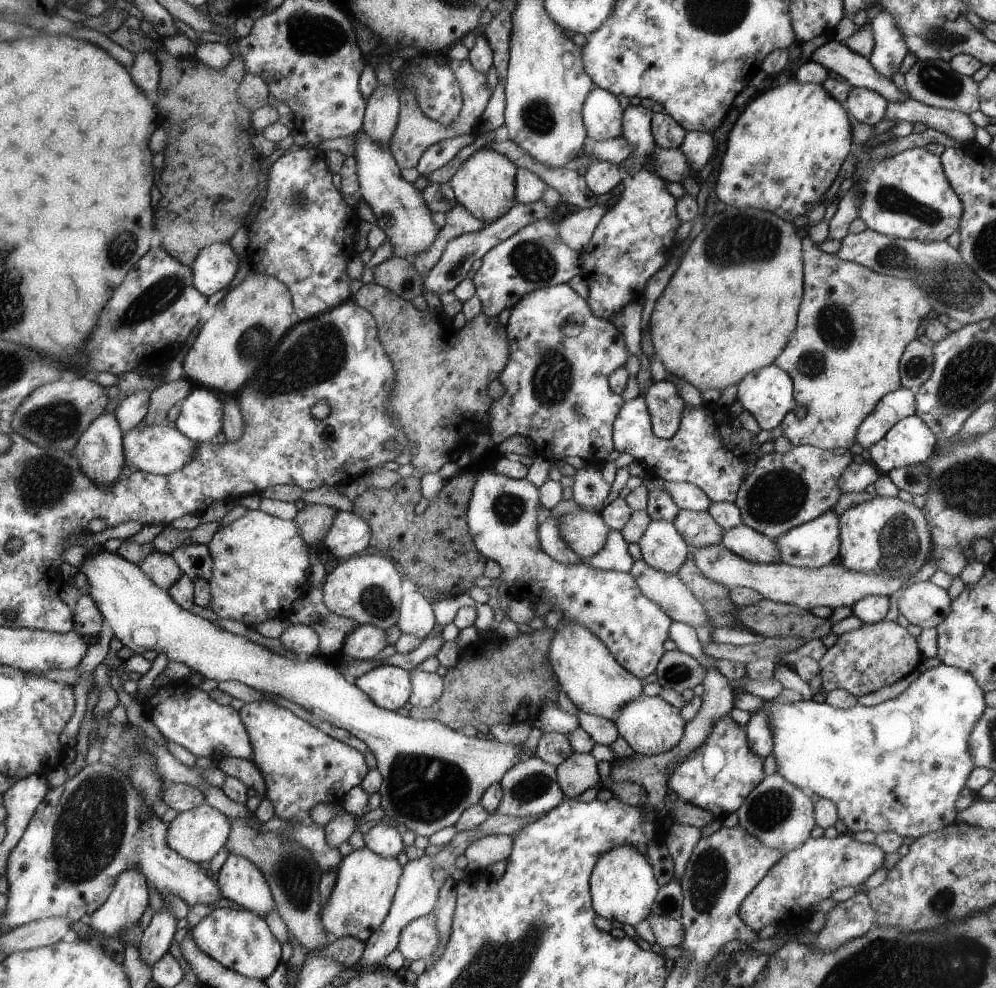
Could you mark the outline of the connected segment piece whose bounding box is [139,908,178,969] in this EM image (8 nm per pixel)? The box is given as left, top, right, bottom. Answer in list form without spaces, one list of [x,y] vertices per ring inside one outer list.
[[[165,908],[154,914],[152,921],[144,930],[141,938],[140,960],[153,969],[171,948],[171,942],[177,932],[177,918]]]

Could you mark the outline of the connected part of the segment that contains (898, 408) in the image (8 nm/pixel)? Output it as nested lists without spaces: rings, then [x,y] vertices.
[[[897,388],[885,394],[875,407],[857,426],[855,443],[863,449],[870,448],[878,442],[899,420],[911,416],[915,412],[915,394],[917,389]]]

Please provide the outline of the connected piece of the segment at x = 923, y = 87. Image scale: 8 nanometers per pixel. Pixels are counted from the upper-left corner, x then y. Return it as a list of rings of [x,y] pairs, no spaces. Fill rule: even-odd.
[[[940,59],[917,60],[903,76],[905,91],[909,94],[910,99],[920,104],[962,114],[971,114],[978,110],[978,84],[973,82],[971,77],[953,72],[947,61]]]

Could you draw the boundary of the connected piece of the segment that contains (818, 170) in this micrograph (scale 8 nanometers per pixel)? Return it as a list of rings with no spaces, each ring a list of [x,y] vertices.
[[[794,78],[784,84],[765,90],[738,114],[726,138],[726,148],[715,175],[716,198],[729,207],[752,207],[774,213],[794,223],[793,218],[803,218],[807,210],[821,202],[821,196],[835,180],[841,162],[845,160],[851,144],[850,114],[823,86],[799,83]]]

